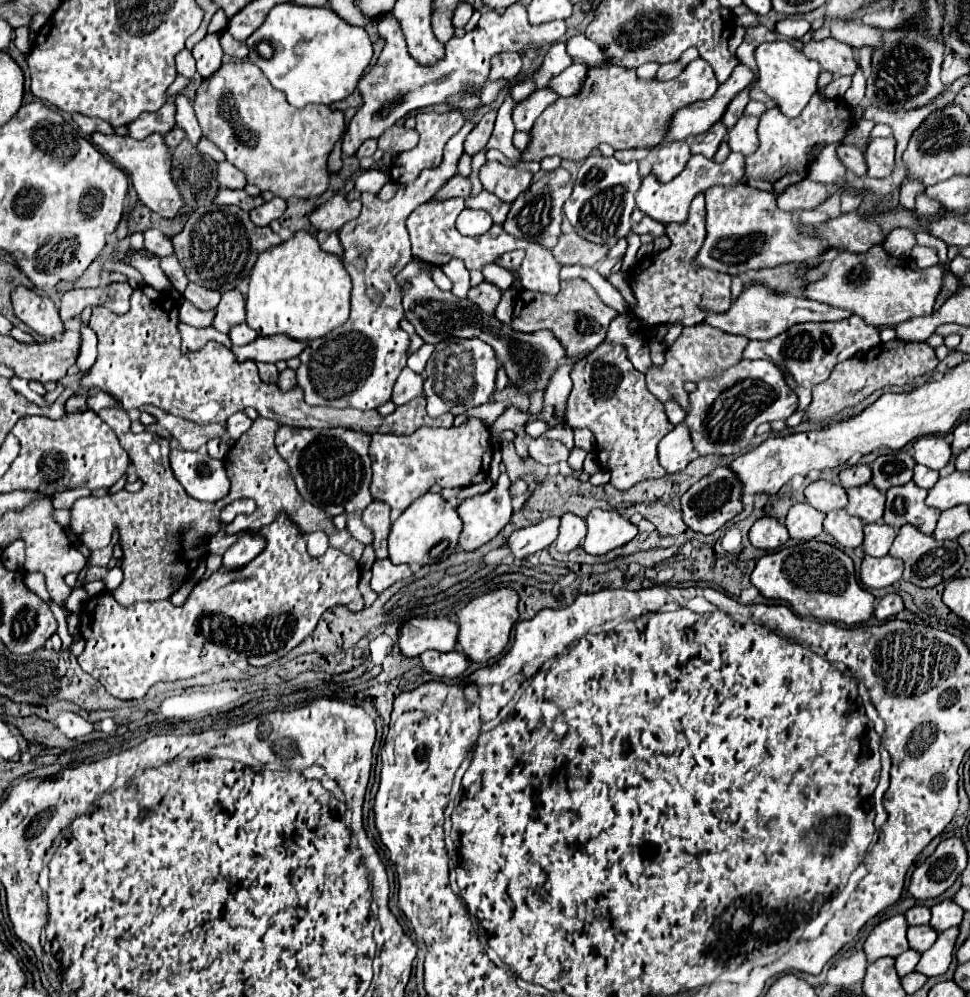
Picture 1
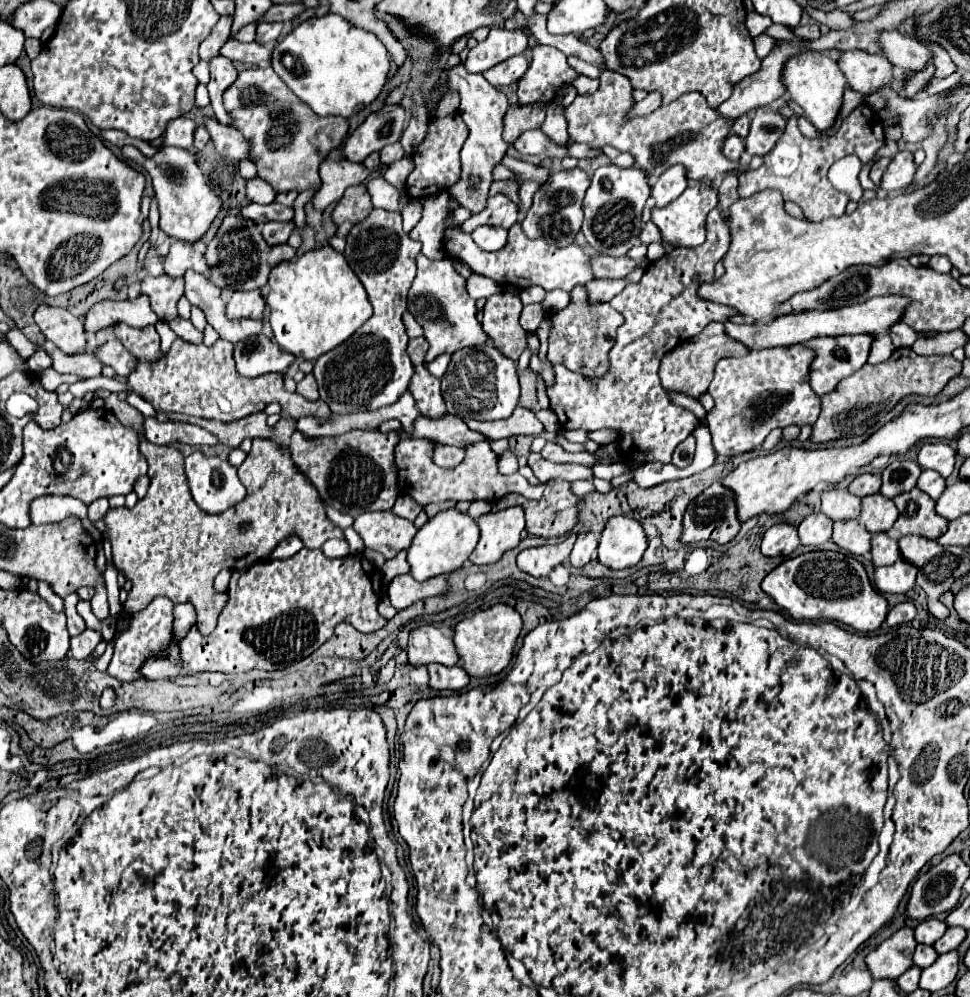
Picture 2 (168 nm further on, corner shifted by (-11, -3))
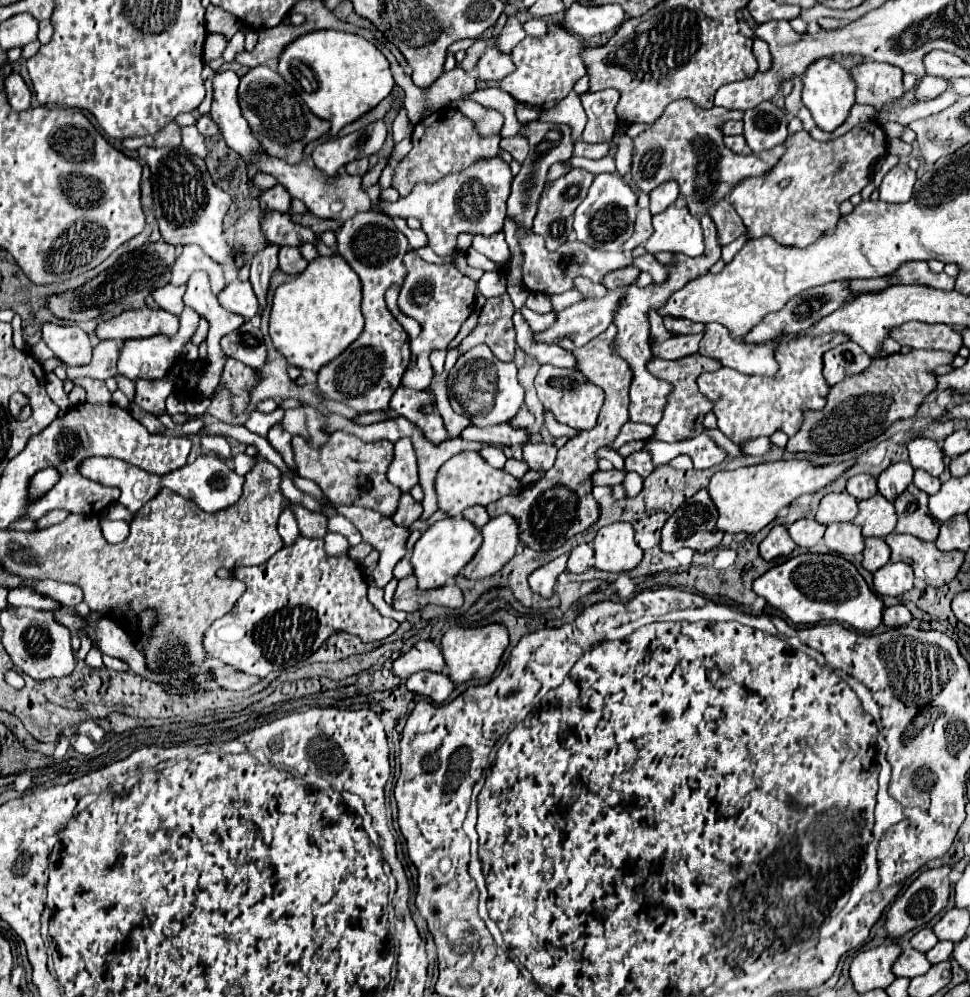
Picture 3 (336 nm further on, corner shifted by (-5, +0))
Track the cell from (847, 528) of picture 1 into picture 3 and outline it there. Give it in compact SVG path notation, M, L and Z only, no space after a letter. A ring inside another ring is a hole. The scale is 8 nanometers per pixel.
M852 522L830 524L824 534L824 544L836 554L856 556L864 550L864 536Z

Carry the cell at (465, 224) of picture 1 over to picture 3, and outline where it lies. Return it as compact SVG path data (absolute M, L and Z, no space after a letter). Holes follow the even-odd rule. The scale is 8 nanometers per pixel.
M496 232L496 234L490 234L490 236L484 236L484 234L474 236L472 248L478 250L480 254L488 256L496 264L502 264L510 258L510 250L508 250L508 244L506 244L502 232Z

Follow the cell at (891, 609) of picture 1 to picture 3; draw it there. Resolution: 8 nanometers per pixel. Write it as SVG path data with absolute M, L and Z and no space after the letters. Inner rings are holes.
M894 604L890 608L884 608L884 624L888 628L898 628L898 626L906 626L910 624L912 614L904 604Z

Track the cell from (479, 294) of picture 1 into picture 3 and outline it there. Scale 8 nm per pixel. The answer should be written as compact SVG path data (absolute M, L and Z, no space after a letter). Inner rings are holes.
M508 294L488 298L480 310L476 328L460 342L460 354L476 344L486 344L498 360L502 362L514 360L516 332L512 324L512 314L514 304Z

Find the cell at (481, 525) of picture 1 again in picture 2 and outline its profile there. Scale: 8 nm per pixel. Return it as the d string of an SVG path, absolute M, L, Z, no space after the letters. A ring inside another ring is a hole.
M510 507L510 509L504 509L500 513L488 513L488 515L482 515L478 519L478 527L480 527L480 541L476 545L476 549L472 551L470 555L470 563L472 565L490 565L490 563L496 563L500 561L500 557L518 547L520 541L522 541L522 531L526 527L526 521L524 521L524 509L520 507Z

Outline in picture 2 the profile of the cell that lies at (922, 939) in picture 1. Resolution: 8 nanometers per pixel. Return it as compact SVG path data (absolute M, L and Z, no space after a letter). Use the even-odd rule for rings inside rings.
M918 945L914 951L914 965L920 969L930 967L938 959L938 953L930 945Z

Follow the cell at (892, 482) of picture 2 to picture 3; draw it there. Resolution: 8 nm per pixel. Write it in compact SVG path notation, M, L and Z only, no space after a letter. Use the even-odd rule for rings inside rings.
M896 462L890 464L880 476L878 476L878 492L888 498L890 502L896 500L912 482L914 468L908 462Z

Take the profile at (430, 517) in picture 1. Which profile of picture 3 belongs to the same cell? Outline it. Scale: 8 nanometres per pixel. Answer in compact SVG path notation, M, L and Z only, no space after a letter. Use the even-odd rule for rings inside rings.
M442 518L438 522L434 522L414 544L412 548L412 568L414 568L414 576L418 580L418 588L420 590L430 590L430 588L438 588L450 582L450 578L458 576L460 570L472 560L472 556L476 554L476 550L482 544L482 534L480 530L466 518Z

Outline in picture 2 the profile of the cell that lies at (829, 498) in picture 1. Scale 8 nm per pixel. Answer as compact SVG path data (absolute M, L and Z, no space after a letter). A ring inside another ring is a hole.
M830 489L822 495L822 513L828 515L832 521L858 519L860 499L848 489Z

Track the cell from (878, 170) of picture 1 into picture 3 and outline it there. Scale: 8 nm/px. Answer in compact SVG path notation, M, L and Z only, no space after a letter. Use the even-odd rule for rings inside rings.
M902 160L898 162L880 184L880 200L884 202L906 202L912 196L912 186L916 182L916 172Z

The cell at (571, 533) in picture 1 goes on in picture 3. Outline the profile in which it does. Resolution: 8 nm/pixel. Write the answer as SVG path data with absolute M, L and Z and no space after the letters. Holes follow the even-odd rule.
M582 542L582 544L574 546L572 552L570 552L570 558L568 558L568 570L570 572L576 572L576 574L584 572L586 568L592 566L592 556L594 556L592 544Z

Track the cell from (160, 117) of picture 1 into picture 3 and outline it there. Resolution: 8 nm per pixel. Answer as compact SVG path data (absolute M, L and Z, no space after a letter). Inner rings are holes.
M182 126L182 148L186 148L190 154L196 154L200 158L206 156L206 144L196 126Z

